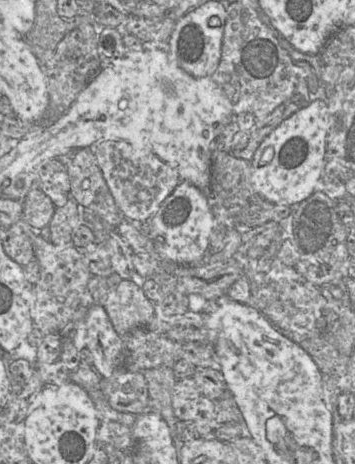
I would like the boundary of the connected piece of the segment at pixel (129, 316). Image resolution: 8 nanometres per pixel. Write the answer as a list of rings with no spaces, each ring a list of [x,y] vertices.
[[[122,280],[109,293],[104,308],[121,337],[147,325],[154,317],[153,303],[144,295],[141,282],[132,280]]]

